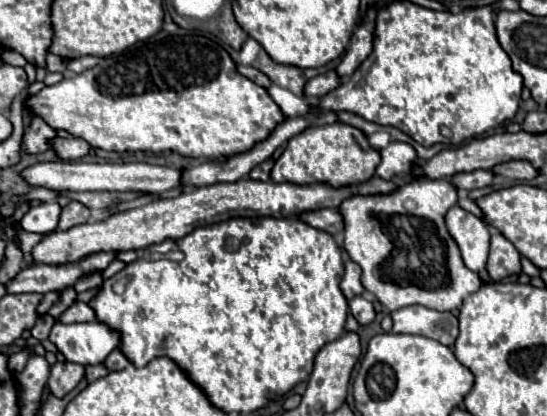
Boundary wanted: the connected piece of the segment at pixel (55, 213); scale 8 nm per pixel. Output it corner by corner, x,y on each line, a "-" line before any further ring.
41,203
37,207
31,207
23,215
21,227
29,233
39,233
39,235
53,233
57,231
59,213
61,213
61,207
57,203

